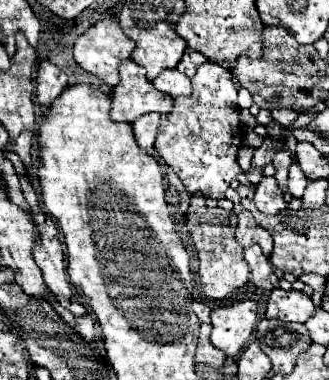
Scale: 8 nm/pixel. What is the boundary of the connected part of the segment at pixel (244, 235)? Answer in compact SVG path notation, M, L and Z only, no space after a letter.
M241 212L239 214L239 224L237 224L237 232L235 232L235 238L237 242L247 248L247 246L253 246L253 244L259 244L263 254L269 256L273 246L269 246L269 234L267 230L263 230L261 226L257 226L257 222L253 220L251 212Z

